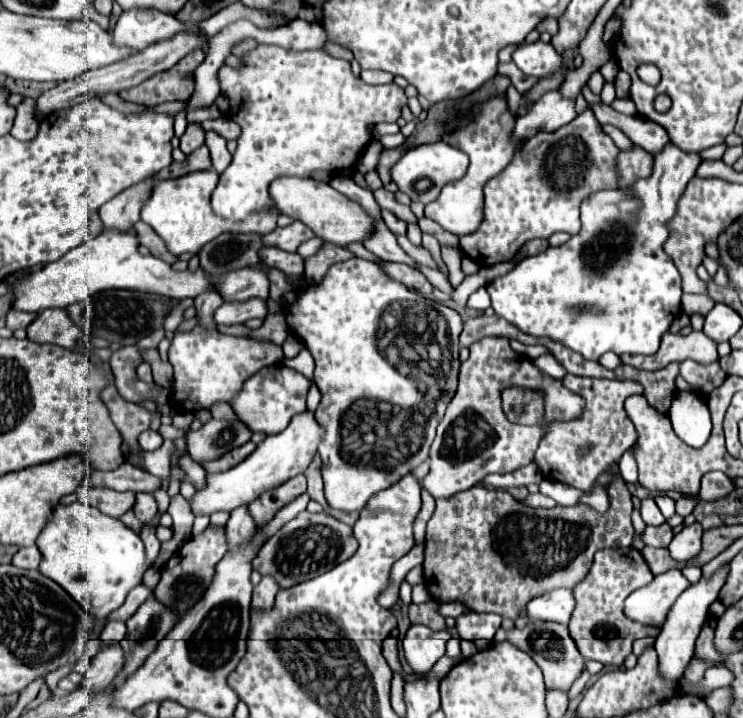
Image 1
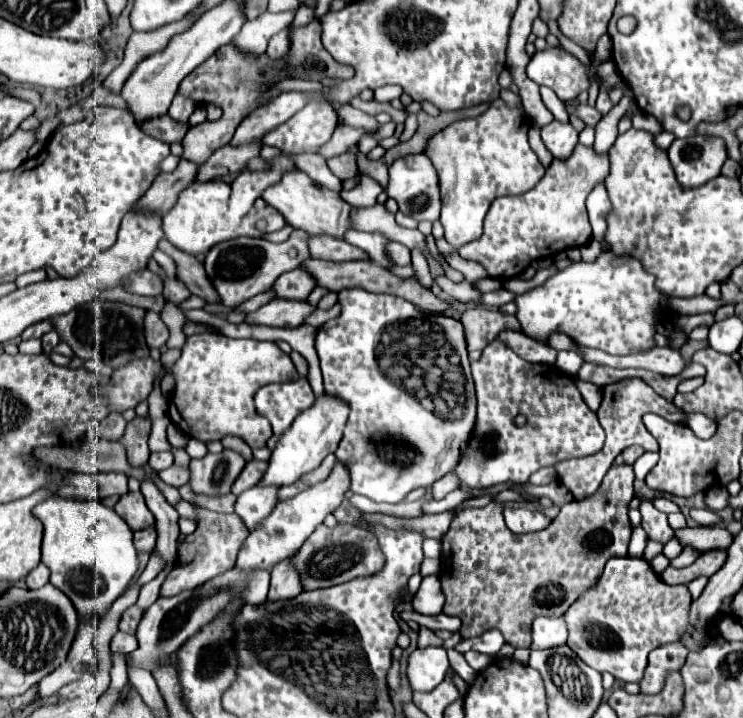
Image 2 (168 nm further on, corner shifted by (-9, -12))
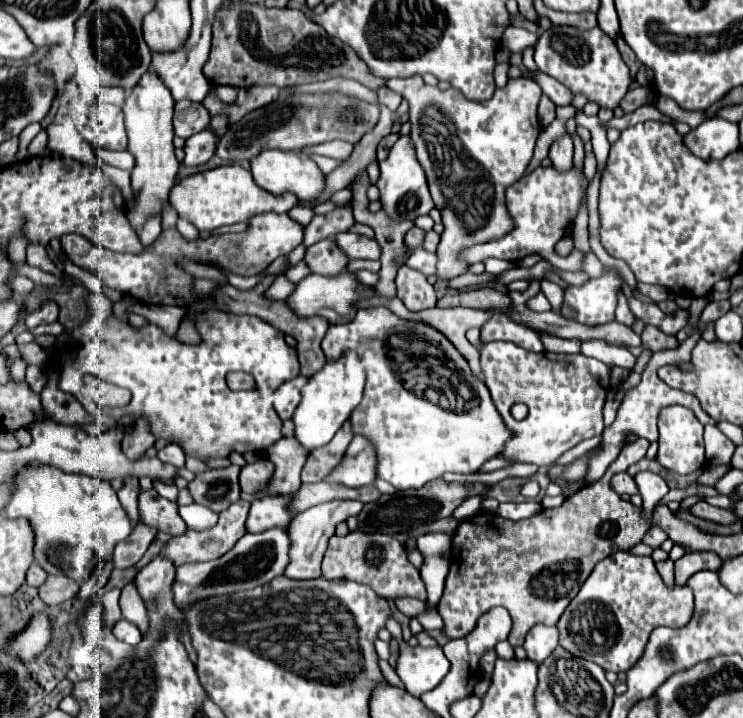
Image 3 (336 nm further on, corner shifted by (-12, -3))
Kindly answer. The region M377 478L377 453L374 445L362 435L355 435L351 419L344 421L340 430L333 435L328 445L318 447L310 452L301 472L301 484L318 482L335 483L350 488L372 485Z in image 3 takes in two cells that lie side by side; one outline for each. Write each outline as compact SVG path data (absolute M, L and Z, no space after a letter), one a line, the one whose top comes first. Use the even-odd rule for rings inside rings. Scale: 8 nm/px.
M348 418L340 430L333 435L328 445L323 445L310 452L302 468L301 484L316 484L327 480L328 474L341 463L354 436L351 419Z
M355 435L341 463L328 474L327 482L357 488L374 484L376 478L376 449L367 437Z

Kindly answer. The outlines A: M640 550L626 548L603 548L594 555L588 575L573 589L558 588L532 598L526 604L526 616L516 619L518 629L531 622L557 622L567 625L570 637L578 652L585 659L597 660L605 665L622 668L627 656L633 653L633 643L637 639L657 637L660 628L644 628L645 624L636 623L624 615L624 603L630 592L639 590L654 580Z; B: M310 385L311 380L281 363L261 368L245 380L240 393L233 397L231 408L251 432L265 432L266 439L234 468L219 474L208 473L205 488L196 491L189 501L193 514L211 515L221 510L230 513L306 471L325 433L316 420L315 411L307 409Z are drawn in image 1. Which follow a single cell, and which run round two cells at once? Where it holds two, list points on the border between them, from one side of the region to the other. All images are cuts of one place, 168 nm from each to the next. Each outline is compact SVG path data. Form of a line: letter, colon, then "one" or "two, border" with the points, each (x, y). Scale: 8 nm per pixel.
A: two, border (573, 589), (574, 605), (568, 624)
B: two, border (307, 409), (295, 414), (282, 431), (266, 435)

